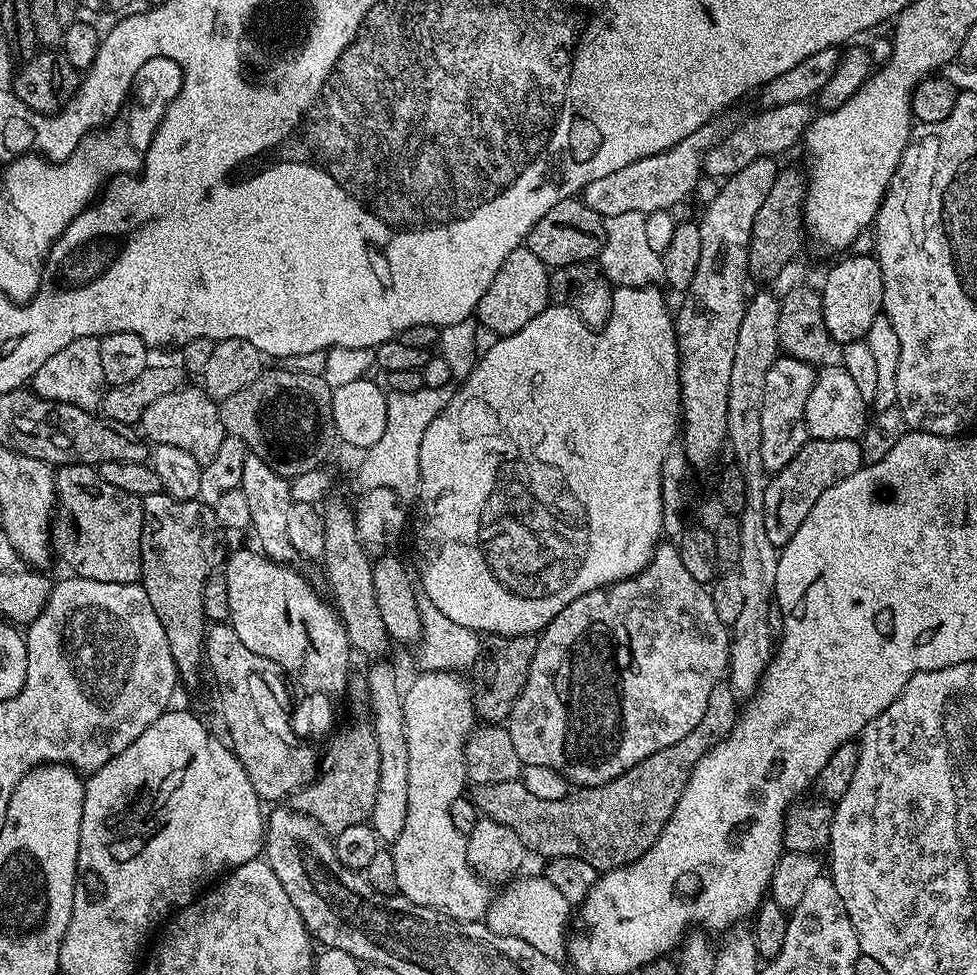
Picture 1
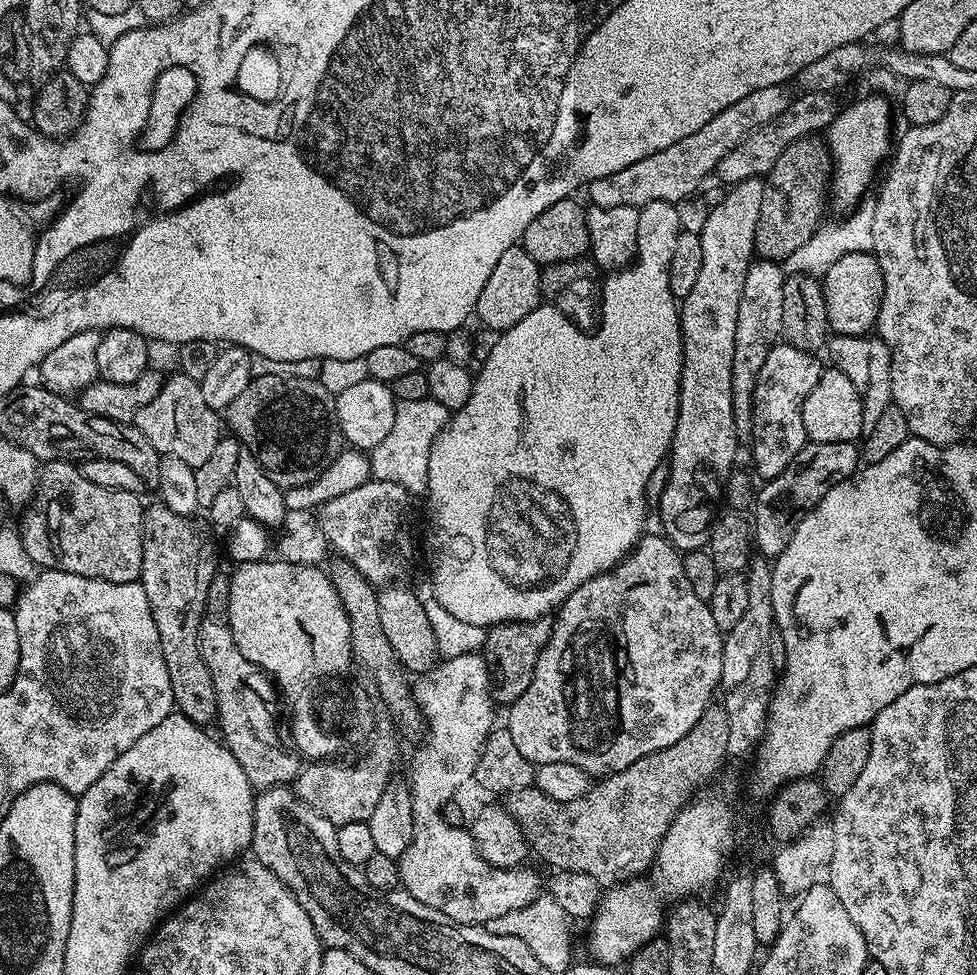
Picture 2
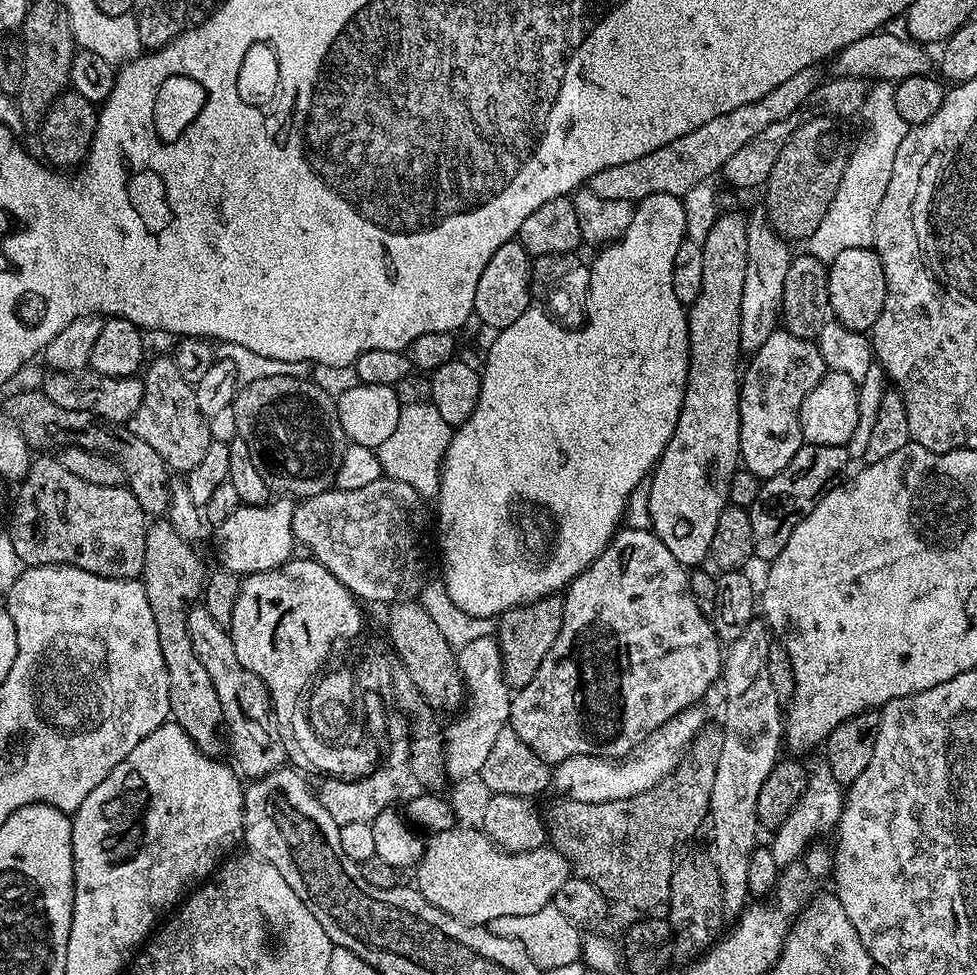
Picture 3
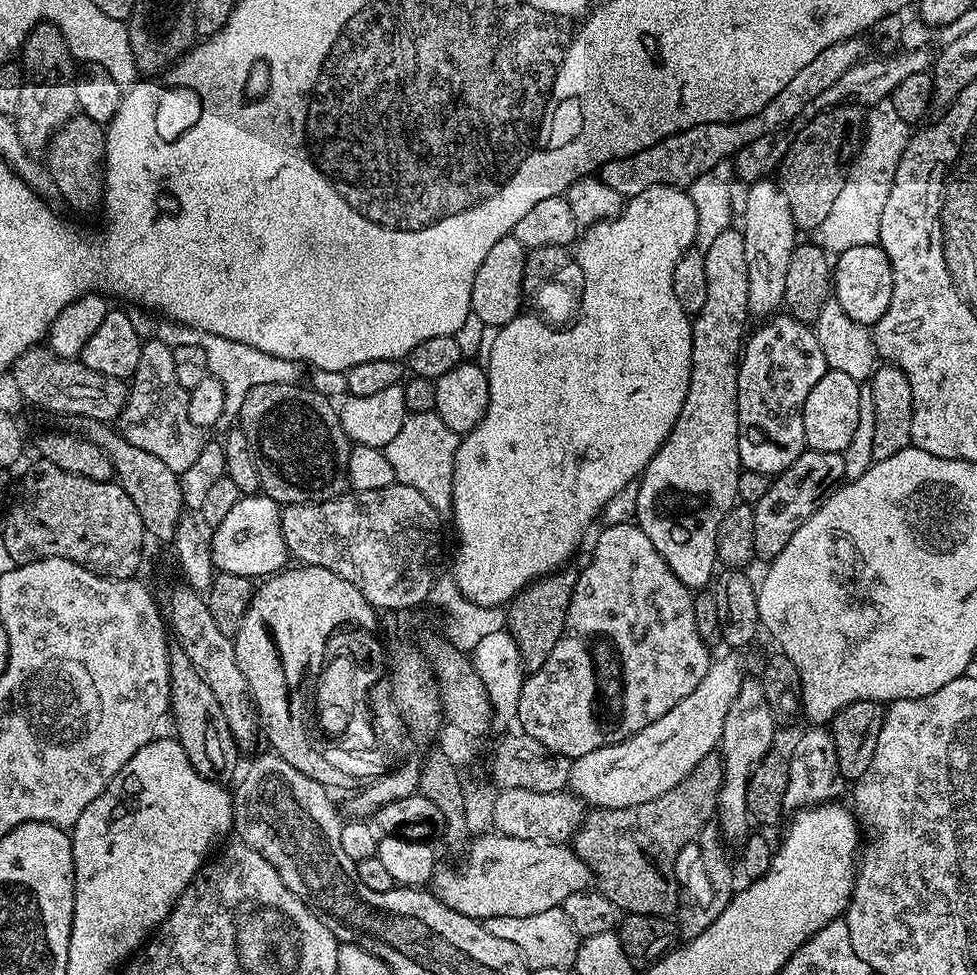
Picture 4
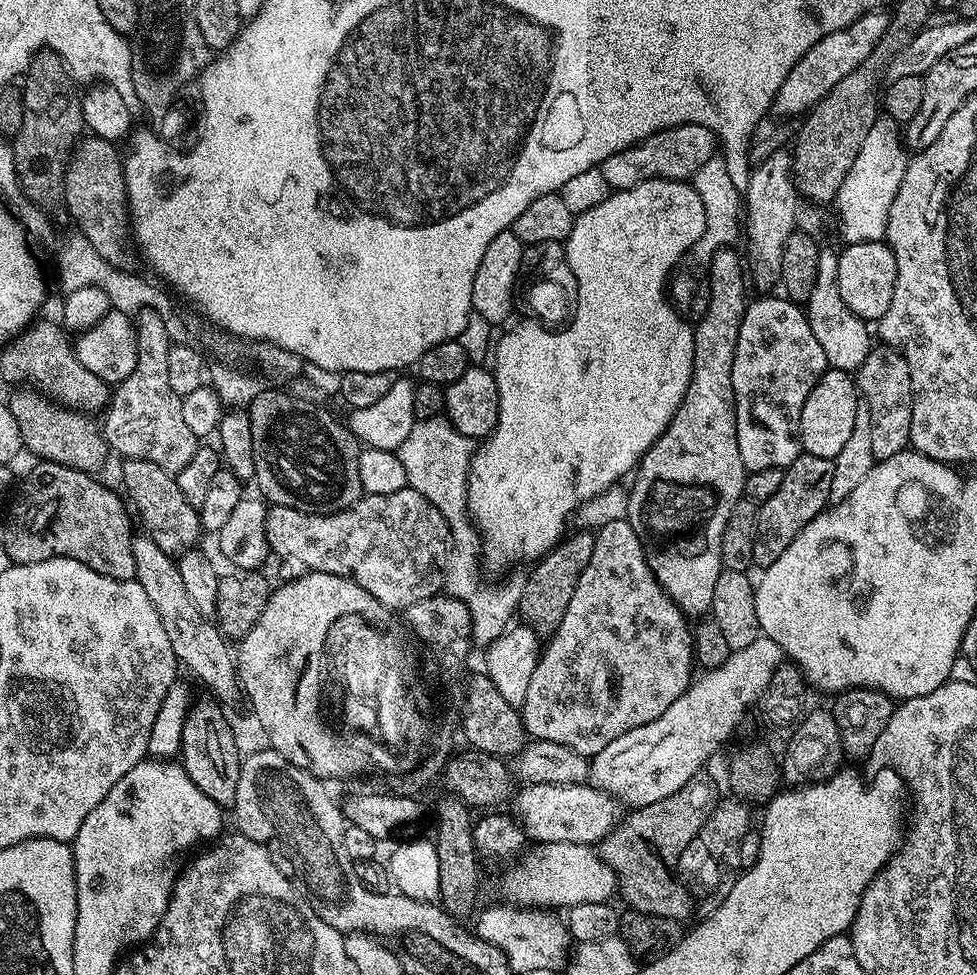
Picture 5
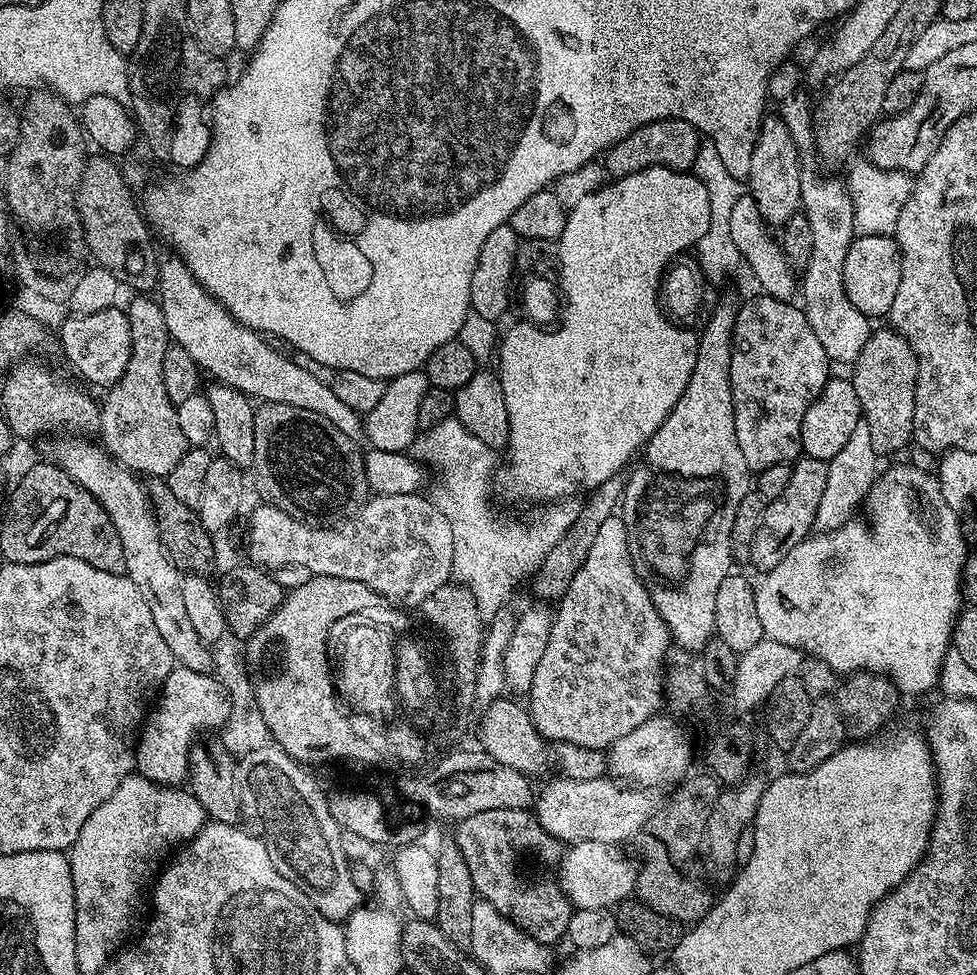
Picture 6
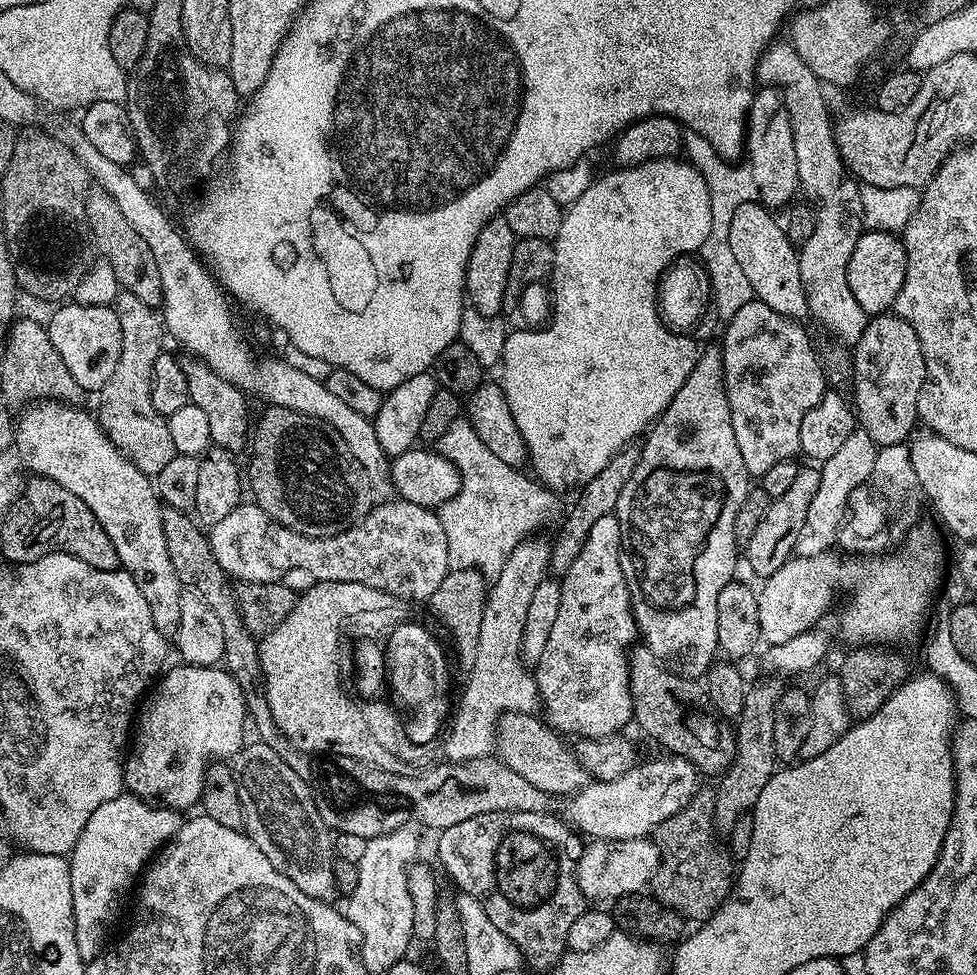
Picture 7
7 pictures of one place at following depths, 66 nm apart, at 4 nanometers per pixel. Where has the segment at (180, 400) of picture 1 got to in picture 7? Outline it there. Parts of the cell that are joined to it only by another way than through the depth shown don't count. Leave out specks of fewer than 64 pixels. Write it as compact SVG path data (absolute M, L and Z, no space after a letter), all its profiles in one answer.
M120 291L115 298L114 307L118 314L118 326L120 327L120 357L118 358L118 366L114 366L114 374L110 374L110 382L106 382L106 386L102 386L99 390L100 412L98 411L98 419L100 427L110 438L110 442L114 442L116 449L128 461L134 466L138 466L138 470L155 474L162 470L162 466L166 466L166 462L170 462L172 456L177 455L174 442L170 438L170 426L167 419L154 408L152 401L152 363L165 347L166 329L161 313L146 302L142 302L134 294Z

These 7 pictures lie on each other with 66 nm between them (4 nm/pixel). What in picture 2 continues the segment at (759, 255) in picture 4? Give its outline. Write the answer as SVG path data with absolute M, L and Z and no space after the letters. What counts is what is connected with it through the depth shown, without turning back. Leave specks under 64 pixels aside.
M763 258L753 259L746 274L746 286L742 286L742 302L738 302L738 330L734 334L734 426L741 441L752 438L754 422L754 390L758 374L766 363L766 354L781 339L782 330L782 286L786 273L777 261Z

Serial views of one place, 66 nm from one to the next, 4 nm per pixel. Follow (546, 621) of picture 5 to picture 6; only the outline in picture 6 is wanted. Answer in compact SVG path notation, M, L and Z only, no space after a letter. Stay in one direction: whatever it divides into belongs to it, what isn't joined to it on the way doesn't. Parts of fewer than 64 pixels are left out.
M617 474L606 478L598 487L587 493L586 499L580 505L578 518L558 538L558 542L551 548L550 554L542 562L542 566L537 570L535 576L531 577L530 584L537 592L539 599L544 602L559 602L566 594L570 582L574 582L574 574L582 568L582 562L586 562L586 554L590 554L590 546L594 542L595 535L598 534L598 526L606 522L621 507L624 499L624 486L626 480L623 475Z

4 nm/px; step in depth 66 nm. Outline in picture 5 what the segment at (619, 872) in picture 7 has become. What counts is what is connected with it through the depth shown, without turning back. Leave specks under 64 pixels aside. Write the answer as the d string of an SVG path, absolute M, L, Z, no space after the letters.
M554 842L553 844L536 844L523 853L517 864L512 864L500 880L500 892L509 905L519 906L525 910L567 910L582 902L608 902L617 895L616 872L606 866L595 847L574 842Z

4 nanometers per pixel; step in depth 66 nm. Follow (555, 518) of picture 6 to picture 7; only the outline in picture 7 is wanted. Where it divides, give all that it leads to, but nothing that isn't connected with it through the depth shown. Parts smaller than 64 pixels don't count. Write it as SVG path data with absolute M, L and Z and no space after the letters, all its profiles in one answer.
M461 414L435 441L435 451L447 458L458 470L460 475L460 489L448 502L438 510L442 530L446 530L448 543L449 565L461 568L476 568L486 578L495 578L510 558L514 550L523 540L529 539L539 524L544 524L560 508L560 500L553 489L537 482L531 475L523 476L523 471L506 466L502 458L498 458L478 438L474 426L467 415Z

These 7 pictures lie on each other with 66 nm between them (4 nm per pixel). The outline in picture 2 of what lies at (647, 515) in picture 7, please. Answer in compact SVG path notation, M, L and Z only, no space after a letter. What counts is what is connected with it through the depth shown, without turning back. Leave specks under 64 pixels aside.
M750 178L728 188L726 198L718 206L709 208L706 226L702 226L702 271L694 281L694 290L682 298L680 310L680 333L684 339L684 365L680 375L680 405L678 426L674 430L670 449L669 478L658 503L658 513L664 527L663 535L673 548L681 553L703 549L708 542L708 531L714 519L712 503L724 495L724 483L737 467L736 444L738 437L734 426L734 334L738 330L738 302L742 302L742 286L746 286L746 274L752 265L756 250L756 227L758 213L762 210L764 180Z

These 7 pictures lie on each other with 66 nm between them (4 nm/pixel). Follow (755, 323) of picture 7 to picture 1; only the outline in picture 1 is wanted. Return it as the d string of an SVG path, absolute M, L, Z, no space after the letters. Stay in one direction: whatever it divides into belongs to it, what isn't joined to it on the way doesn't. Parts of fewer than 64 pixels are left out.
M777 356L774 366L766 373L766 390L762 390L762 466L774 474L808 443L806 398L814 390L817 369L793 356Z

